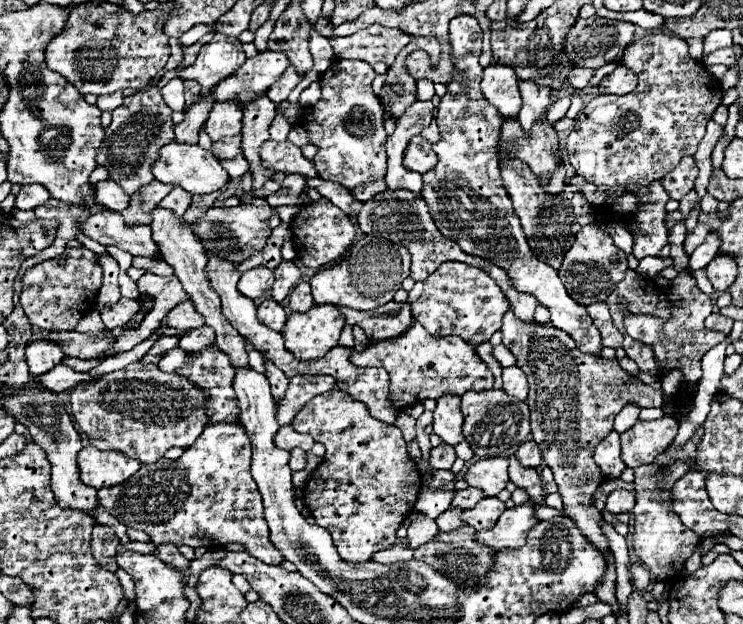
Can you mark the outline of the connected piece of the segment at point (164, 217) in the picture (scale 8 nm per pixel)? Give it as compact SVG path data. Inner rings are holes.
M152 209L152 235L154 241L158 243L158 247L162 247L162 259L174 269L174 275L180 279L184 291L190 295L190 301L194 303L194 309L204 317L204 323L208 327L212 327L216 331L216 345L222 353L226 353L232 361L234 367L248 367L248 353L244 347L244 339L234 331L234 327L230 325L230 321L222 315L220 309L220 299L216 295L216 291L210 289L204 269L206 269L206 251L200 243L200 239L190 231L190 227L182 225L178 217L174 217L172 211L168 209Z

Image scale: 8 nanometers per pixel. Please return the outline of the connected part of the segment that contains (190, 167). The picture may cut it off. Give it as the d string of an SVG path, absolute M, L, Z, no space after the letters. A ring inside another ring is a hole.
M170 141L162 147L158 161L152 167L152 173L158 181L168 183L168 185L180 185L182 189L186 189L192 195L218 191L228 183L228 177L230 177L226 173L226 169L220 165L220 161L210 151L202 149L200 145L186 145L186 143L178 143L178 141Z

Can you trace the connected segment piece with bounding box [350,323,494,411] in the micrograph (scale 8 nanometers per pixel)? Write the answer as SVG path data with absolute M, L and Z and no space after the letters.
M414 323L402 337L370 343L362 353L352 351L350 361L360 367L384 367L390 375L390 399L400 411L424 399L438 399L446 391L464 395L466 391L492 389L494 383L492 371L478 359L474 347L458 337L436 339L420 323Z

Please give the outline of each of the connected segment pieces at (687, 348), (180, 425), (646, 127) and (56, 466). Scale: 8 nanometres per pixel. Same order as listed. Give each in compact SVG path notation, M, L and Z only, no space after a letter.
M680 271L678 277L674 281L670 281L668 299L670 299L670 319L664 321L664 319L656 319L656 317L648 317L648 315L626 315L624 325L632 339L648 345L654 351L654 359L658 361L658 367L662 367L664 375L670 369L682 371L682 385L680 385L676 397L672 399L674 407L678 409L678 419L682 419L694 407L692 391L702 377L700 361L702 361L704 353L708 349L712 349L714 345L722 343L726 337L718 331L710 331L704 327L704 319L712 313L712 301L708 295L704 295L696 287L696 279L694 279L692 271Z
M140 361L70 391L74 419L88 441L102 451L114 449L140 463L154 463L170 447L188 449L208 423L204 401L204 391L188 379Z
M652 33L626 47L622 65L638 75L638 87L628 95L598 95L578 115L574 129L568 135L566 151L570 165L586 181L594 185L650 185L672 171L684 155L694 155L706 133L706 123L712 119L722 101L722 87L708 69L688 55L684 39L668 33Z
M24 387L20 391L10 389L10 393L6 393L2 399L2 407L6 407L6 411L10 411L10 415L14 415L14 419L30 431L32 441L46 451L48 461L52 465L52 491L60 507L90 513L98 505L98 497L94 487L86 487L80 481L76 457L82 449L82 441L78 431L74 429L70 415L66 413L62 397L54 391L42 391L42 387Z

